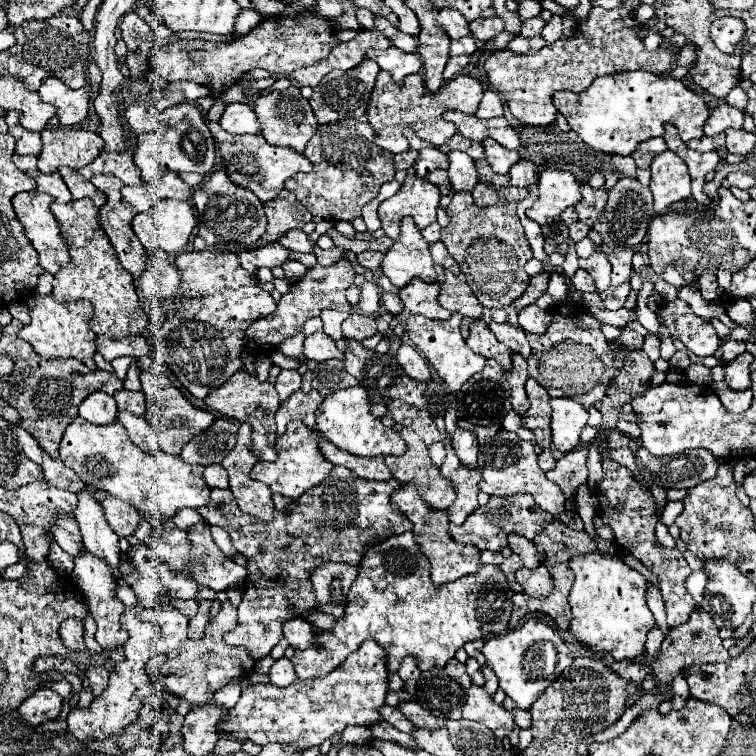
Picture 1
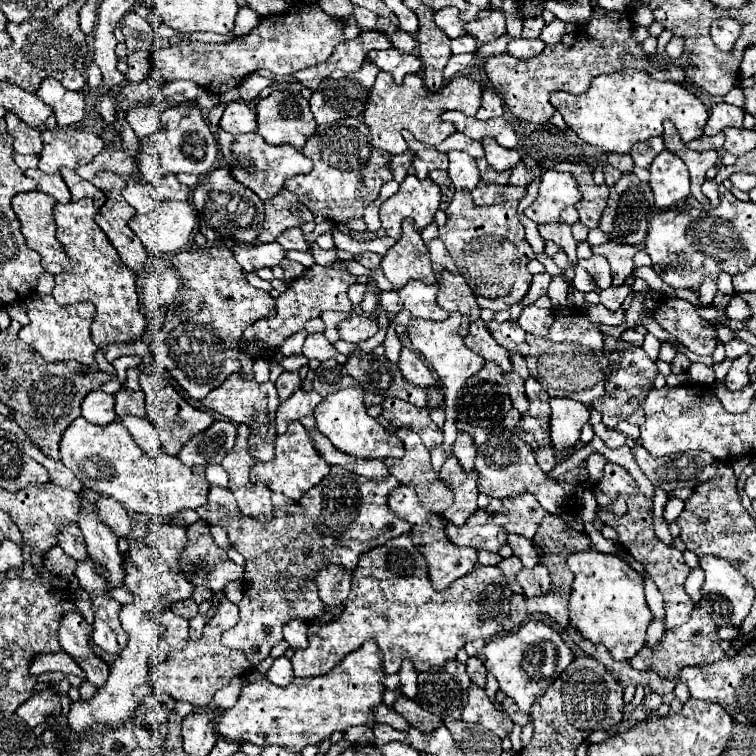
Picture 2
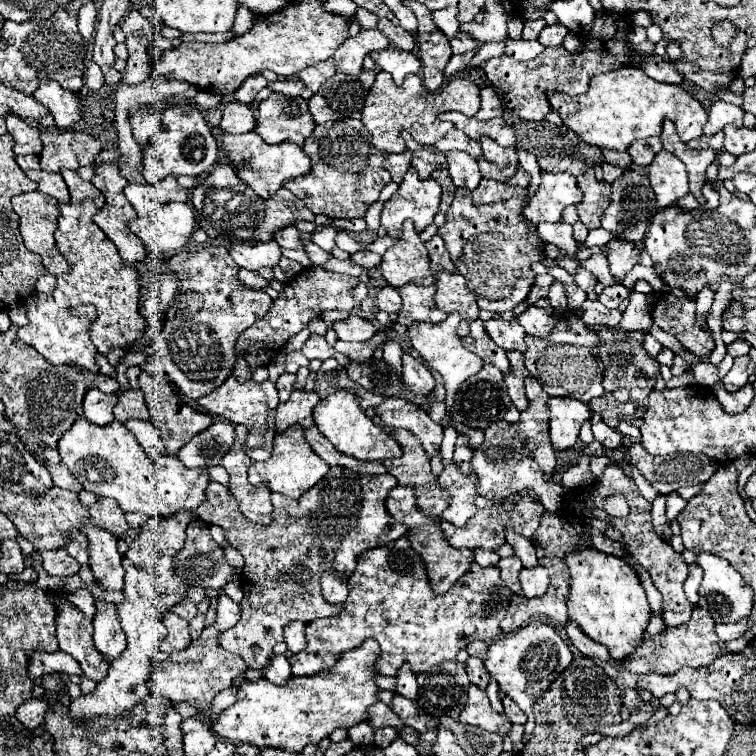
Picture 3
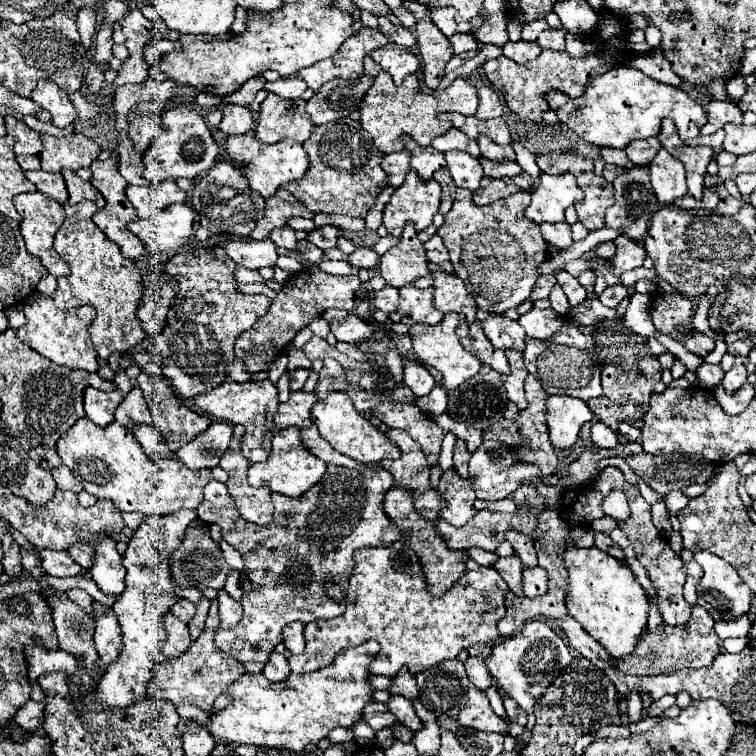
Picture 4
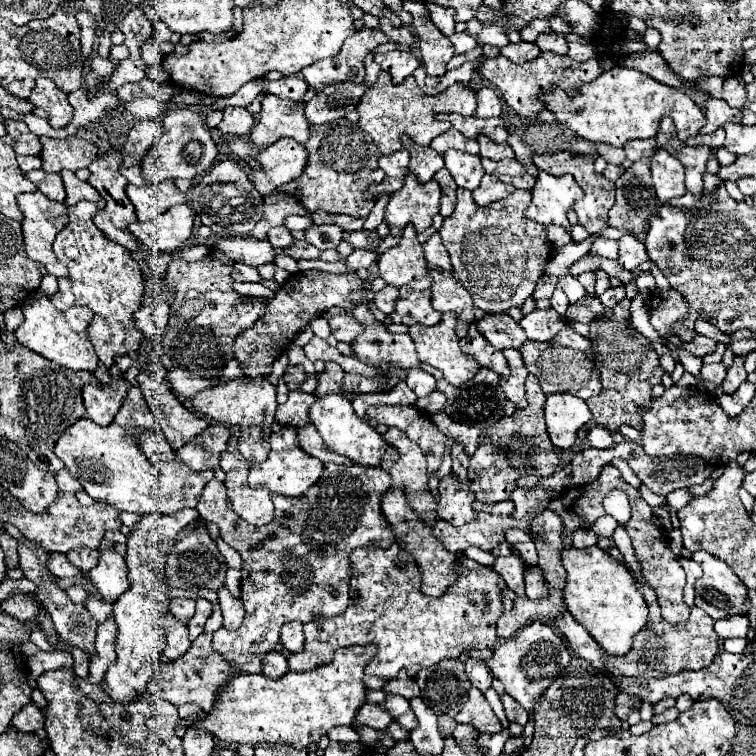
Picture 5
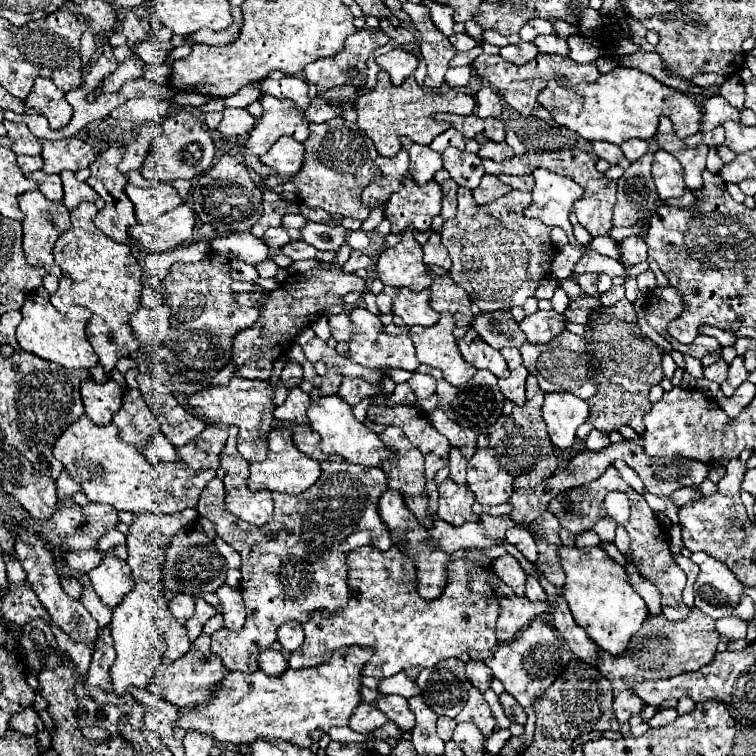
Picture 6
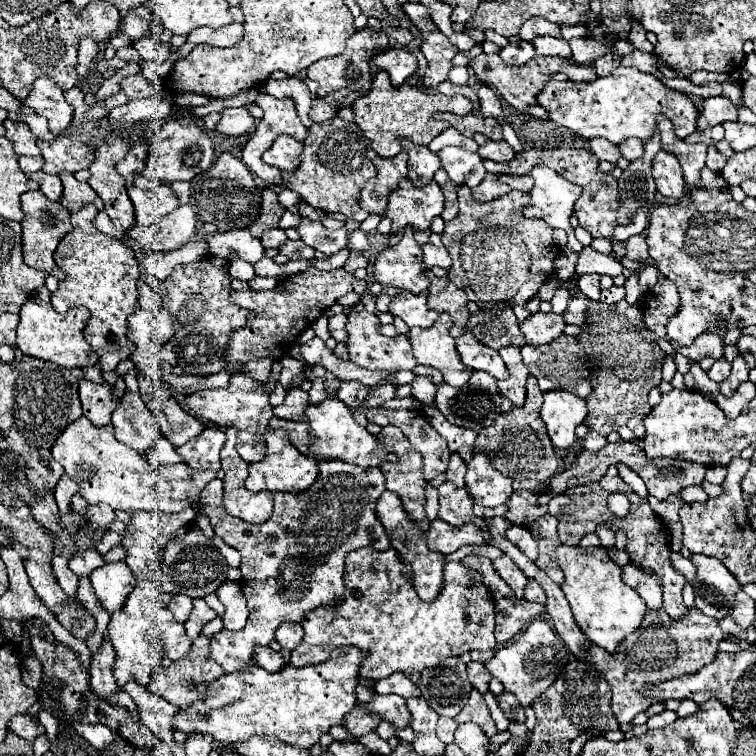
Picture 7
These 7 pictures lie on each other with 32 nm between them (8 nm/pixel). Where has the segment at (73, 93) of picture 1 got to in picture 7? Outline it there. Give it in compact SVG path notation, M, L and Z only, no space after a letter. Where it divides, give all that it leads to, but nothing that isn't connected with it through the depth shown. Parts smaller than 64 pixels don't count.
M36 80L32 92L24 100L28 108L32 108L38 116L44 116L48 120L52 134L64 134L74 118L72 106L64 100L64 94L52 80Z

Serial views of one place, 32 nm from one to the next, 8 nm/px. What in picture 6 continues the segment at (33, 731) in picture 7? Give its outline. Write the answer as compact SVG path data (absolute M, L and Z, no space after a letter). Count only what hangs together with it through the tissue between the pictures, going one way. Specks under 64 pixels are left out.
M26 708L26 712L12 716L10 728L24 734L24 736L36 736L40 730L44 730L44 724L42 724L38 712L34 712L32 708Z

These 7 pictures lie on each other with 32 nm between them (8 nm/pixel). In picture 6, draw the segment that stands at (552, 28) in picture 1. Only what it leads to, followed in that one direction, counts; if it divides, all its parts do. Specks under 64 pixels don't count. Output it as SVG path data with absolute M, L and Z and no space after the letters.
M540 36L534 40L534 44L540 54L560 54L560 56L570 54L568 42L562 38L556 38L556 36Z

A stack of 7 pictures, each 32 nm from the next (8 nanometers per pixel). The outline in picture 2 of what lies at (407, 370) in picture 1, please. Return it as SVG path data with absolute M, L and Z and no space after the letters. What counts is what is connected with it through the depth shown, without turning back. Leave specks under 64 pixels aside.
M406 346L402 348L398 366L400 366L400 372L404 374L404 380L414 384L416 388L432 388L436 384L432 372L424 364L424 360L414 350L410 350Z

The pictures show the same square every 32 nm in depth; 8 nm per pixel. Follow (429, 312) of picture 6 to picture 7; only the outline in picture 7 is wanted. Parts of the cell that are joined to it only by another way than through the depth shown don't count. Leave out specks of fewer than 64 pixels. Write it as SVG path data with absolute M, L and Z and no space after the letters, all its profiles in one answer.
M402 290L390 304L390 314L392 316L398 316L402 318L410 328L414 326L420 326L420 328L428 328L436 322L438 318L438 312L432 312L428 306L426 306L426 298L428 298L428 292L422 292L422 294L412 294L412 292L406 292Z

